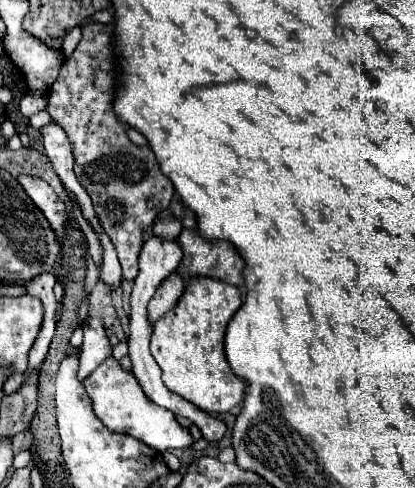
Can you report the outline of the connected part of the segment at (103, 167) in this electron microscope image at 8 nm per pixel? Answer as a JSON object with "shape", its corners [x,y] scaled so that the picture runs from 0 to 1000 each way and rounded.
{"shape":[[[214,43],[210,51],[200,51],[195,88],[176,105],[176,113],[157,121],[142,162],[118,182],[113,227],[128,240],[128,248],[152,260],[152,268],[161,273],[161,281],[171,289],[176,322],[181,322],[181,359],[186,359],[190,375],[210,387],[210,395],[219,400],[229,436],[282,510],[282,523],[287,523],[287,535],[296,547],[296,568],[316,576],[330,568],[330,555],[335,555],[330,527],[335,527],[335,514],[345,502],[345,469],[349,469],[349,461],[364,461],[369,449],[398,424],[407,424],[412,404],[417,404],[417,375],[407,371],[402,359],[388,355],[383,330],[359,301],[335,301],[311,289],[311,281],[306,281],[311,256],[292,252],[282,244],[282,236],[272,232],[272,207],[277,207],[277,191],[287,178],[287,137],[282,137],[287,113],[277,105],[277,72],[272,68],[277,68],[277,43],[267,43],[267,47]]]}

